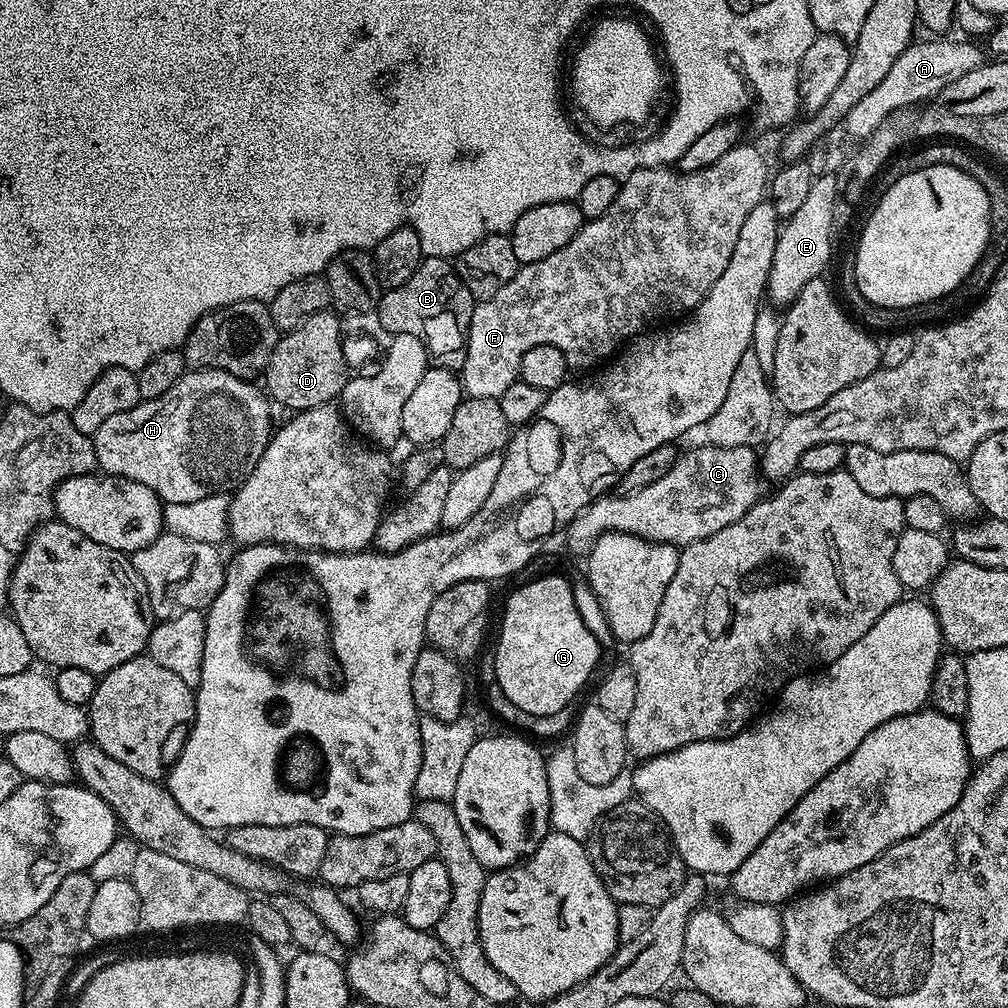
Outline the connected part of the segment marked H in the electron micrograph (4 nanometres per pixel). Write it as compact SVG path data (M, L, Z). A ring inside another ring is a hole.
M196 368L185 371L184 376L178 378L178 382L174 382L174 386L170 386L170 390L166 390L166 394L153 400L141 400L138 406L134 406L130 410L122 410L122 414L113 414L111 418L106 418L106 422L102 422L102 426L98 426L98 430L91 438L96 451L99 471L110 476L121 476L127 480L142 482L142 486L150 486L150 490L158 493L164 504L198 502L202 498L235 493L236 489L243 484L244 479L254 470L254 466L258 466L258 458L262 458L274 431L274 423L272 424L273 405L270 403L269 397L259 387L256 389L254 385L252 380L243 380L226 370L218 370L217 368Z

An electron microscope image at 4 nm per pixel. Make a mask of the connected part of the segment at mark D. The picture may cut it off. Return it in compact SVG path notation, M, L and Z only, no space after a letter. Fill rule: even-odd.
M325 310L306 318L302 326L281 335L262 373L263 387L277 405L280 403L298 413L314 406L332 404L339 397L350 378L350 369L343 357L345 337L341 335L340 319L335 311Z

